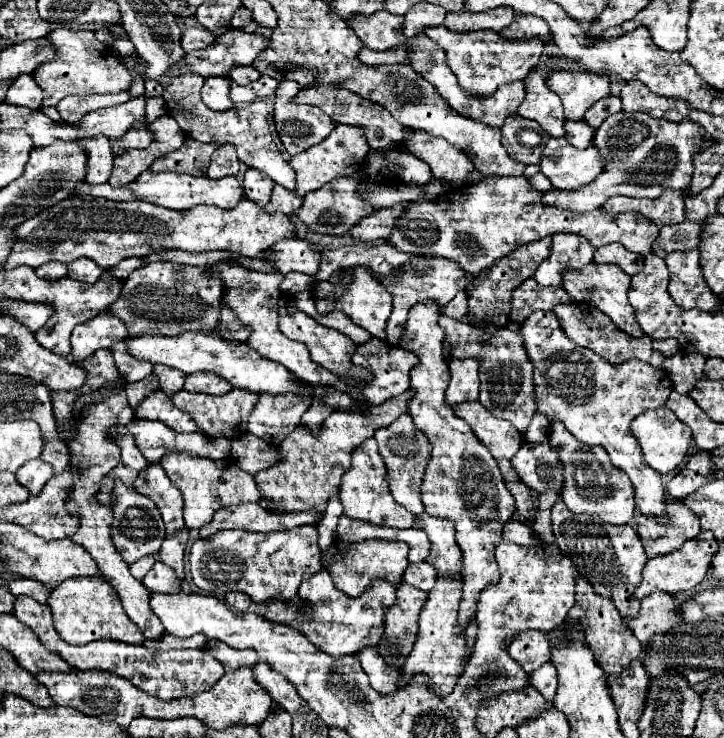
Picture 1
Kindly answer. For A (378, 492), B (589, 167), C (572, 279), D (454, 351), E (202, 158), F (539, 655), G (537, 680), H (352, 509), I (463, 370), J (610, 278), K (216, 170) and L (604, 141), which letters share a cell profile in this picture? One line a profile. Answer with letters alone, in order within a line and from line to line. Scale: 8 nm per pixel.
A H
B
C J
D
E
F
G
I
K
L

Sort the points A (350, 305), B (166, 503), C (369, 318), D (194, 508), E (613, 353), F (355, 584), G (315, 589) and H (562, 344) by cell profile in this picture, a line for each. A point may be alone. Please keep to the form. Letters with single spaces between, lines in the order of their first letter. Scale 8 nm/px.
A C
B
D
E
F
G
H

